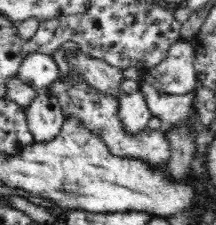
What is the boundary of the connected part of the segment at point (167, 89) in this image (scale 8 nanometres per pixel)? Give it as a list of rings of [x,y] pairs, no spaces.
[[[184,37],[171,44],[166,58],[150,71],[144,71],[142,76],[164,94],[186,94],[195,90],[198,84],[194,61],[193,41]]]

